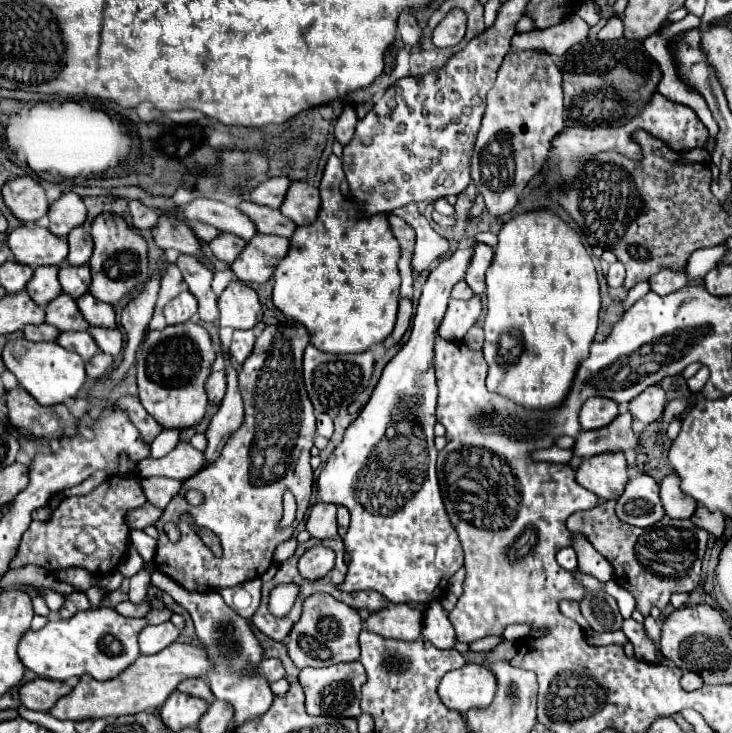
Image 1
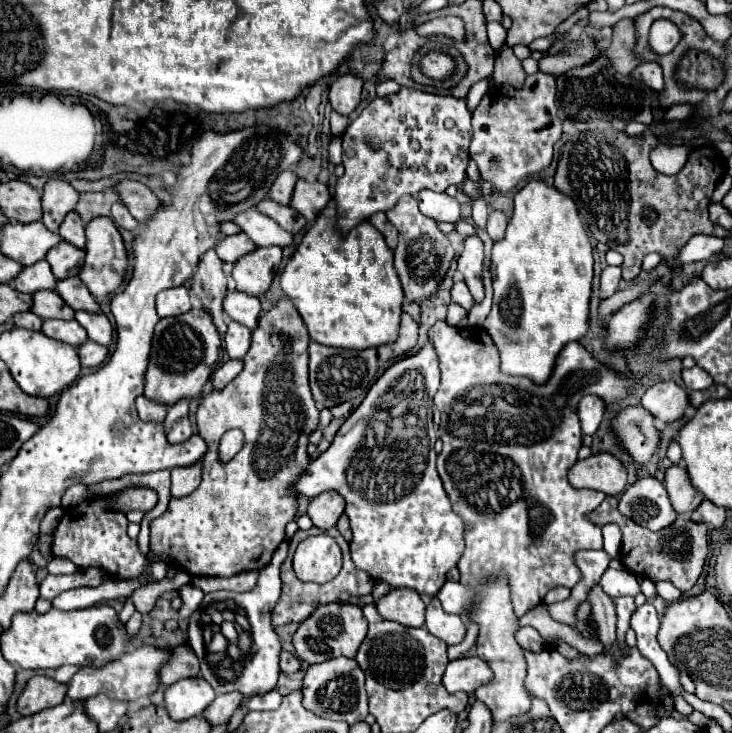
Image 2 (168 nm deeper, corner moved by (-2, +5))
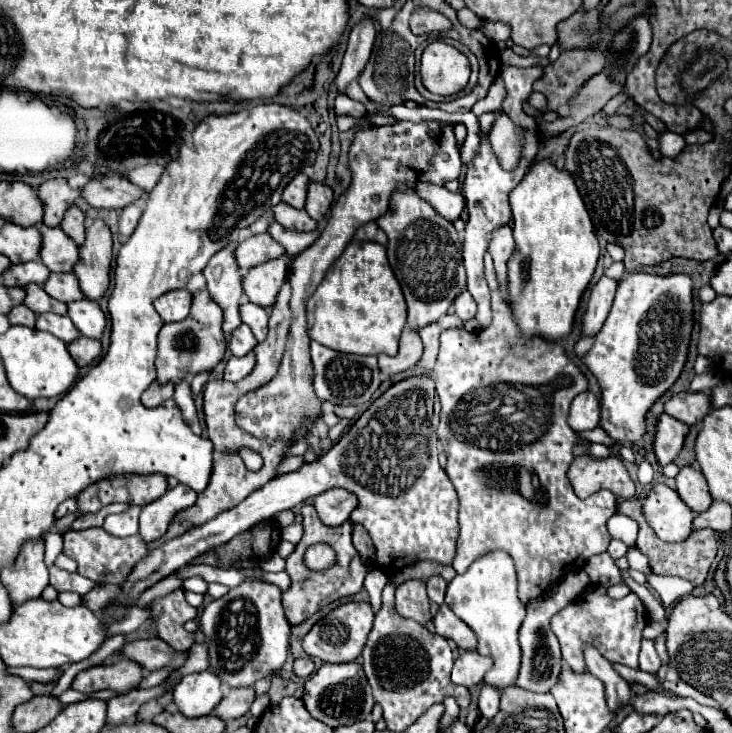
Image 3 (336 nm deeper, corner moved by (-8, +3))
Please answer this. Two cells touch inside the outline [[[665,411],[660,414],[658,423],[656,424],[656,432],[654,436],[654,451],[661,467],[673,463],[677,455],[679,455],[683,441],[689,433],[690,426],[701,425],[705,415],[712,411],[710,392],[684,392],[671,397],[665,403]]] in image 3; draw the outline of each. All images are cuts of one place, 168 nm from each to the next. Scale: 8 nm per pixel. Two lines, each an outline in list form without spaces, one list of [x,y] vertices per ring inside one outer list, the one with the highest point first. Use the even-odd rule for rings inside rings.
[[[684,392],[671,397],[665,403],[665,411],[671,417],[689,426],[701,425],[705,415],[712,411],[710,392]]]
[[[667,413],[659,416],[654,436],[654,451],[661,467],[673,463],[679,455],[690,426]]]

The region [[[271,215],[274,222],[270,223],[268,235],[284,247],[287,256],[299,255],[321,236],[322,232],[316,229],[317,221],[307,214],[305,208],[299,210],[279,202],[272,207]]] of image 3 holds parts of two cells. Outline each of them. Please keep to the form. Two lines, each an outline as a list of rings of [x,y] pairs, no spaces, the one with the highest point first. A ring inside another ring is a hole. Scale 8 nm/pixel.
[[[279,202],[272,207],[271,215],[274,216],[274,222],[287,229],[295,229],[295,231],[310,232],[318,225],[317,221],[307,214],[305,208],[295,209],[285,202]]]
[[[277,222],[270,223],[268,228],[268,235],[279,242],[284,247],[286,255],[290,257],[299,255],[299,253],[313,245],[321,236],[321,233],[316,228],[310,232],[295,231],[295,229],[287,229]]]

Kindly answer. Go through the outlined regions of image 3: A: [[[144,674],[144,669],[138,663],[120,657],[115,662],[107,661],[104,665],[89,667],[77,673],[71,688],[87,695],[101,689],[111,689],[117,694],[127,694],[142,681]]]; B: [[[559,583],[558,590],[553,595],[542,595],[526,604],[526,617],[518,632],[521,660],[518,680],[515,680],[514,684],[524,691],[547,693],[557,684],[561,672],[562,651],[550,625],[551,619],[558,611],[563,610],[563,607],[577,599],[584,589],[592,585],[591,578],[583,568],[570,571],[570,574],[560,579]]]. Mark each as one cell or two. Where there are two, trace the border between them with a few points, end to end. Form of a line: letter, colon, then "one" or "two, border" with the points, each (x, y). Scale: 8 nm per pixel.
A: one
B: one

